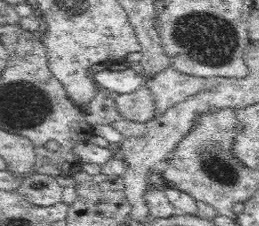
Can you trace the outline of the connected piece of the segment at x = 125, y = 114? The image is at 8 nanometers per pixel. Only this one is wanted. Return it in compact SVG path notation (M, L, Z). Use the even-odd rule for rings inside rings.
M144 84L128 94L115 94L120 116L125 120L144 123L155 116L155 98Z

